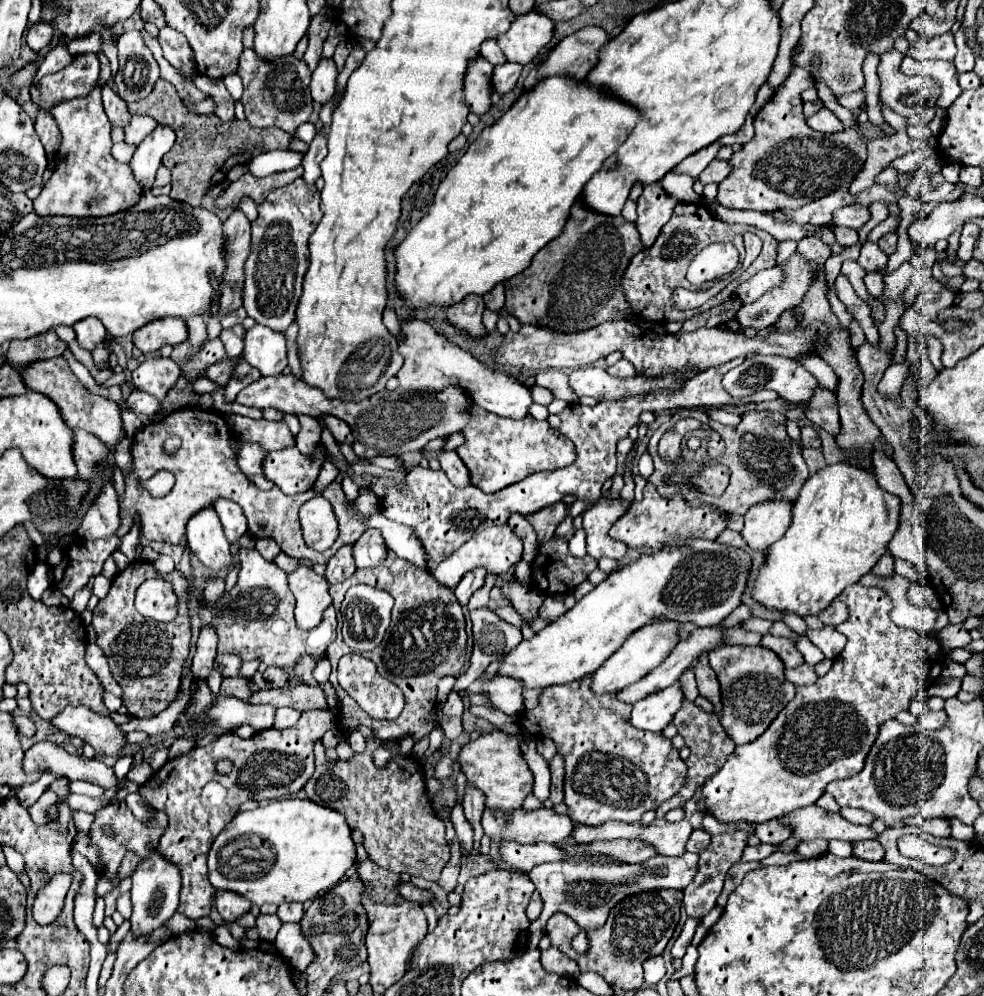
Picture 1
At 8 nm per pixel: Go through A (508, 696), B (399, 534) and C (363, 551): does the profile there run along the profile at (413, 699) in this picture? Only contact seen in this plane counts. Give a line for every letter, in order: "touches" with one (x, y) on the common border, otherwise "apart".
A: apart
B: touches (409, 561)
C: touches (376, 565)

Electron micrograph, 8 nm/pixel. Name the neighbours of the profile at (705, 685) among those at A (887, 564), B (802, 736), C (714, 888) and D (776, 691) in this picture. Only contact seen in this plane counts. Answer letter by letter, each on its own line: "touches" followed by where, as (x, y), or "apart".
A: apart
B: apart
C: apart
D: touches (719, 683)

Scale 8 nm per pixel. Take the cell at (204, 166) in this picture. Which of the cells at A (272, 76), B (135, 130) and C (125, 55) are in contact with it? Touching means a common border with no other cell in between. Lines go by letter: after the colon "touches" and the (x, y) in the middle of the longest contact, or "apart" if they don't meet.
A: touches (268, 127)
B: touches (148, 115)
C: touches (147, 96)

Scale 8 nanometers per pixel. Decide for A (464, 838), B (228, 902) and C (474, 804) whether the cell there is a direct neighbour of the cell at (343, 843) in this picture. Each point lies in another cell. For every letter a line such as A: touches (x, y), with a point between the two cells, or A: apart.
A: apart
B: touches (237, 893)
C: apart

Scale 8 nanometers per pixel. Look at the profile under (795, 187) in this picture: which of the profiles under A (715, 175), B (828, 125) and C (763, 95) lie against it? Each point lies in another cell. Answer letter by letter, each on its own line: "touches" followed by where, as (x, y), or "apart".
A: touches (729, 172)
B: touches (821, 131)
C: touches (764, 105)

